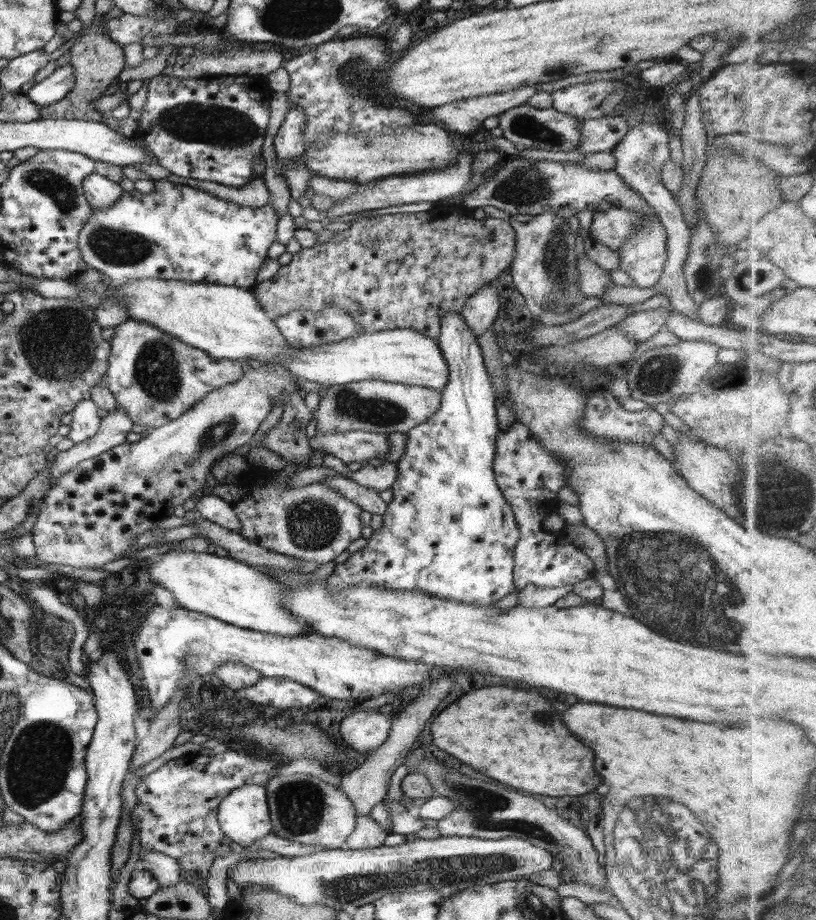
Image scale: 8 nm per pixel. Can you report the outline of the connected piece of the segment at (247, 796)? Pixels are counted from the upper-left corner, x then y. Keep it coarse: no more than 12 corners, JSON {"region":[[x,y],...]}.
{"region":[[265,785],[232,789],[217,816],[244,848],[274,832]]}

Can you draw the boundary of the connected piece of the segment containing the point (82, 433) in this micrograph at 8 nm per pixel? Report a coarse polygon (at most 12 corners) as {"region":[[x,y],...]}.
{"region":[[91,398],[71,412],[67,437],[74,444],[92,438],[101,423]]}

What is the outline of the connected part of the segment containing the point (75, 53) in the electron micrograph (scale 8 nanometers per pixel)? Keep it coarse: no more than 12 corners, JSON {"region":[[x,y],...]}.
{"region":[[104,15],[69,49],[75,86],[40,120],[102,122],[91,104],[125,70]]}

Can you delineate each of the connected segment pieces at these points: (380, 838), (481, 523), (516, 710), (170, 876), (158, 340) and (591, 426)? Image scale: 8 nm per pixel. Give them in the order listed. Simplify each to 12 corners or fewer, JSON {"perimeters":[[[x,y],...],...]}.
{"perimeters":[[[356,816],[347,849],[384,845],[388,832],[372,816]],[[440,319],[440,407],[383,525],[329,576],[490,605],[520,532],[476,335]],[[472,690],[434,718],[433,744],[516,790],[582,796],[592,748],[552,704]],[[141,850],[139,859],[160,888],[181,880],[175,858],[156,850]],[[140,320],[115,328],[106,384],[158,428],[244,373]],[[610,391],[588,398],[580,429],[652,446],[663,415],[628,411]]]}

